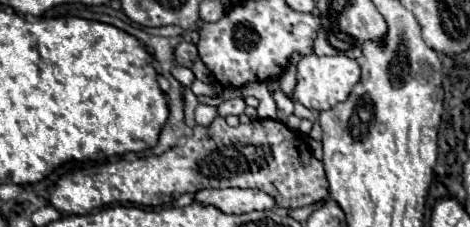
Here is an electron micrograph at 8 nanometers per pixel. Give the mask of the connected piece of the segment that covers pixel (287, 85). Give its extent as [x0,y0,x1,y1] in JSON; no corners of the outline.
[279,64,295,96]

